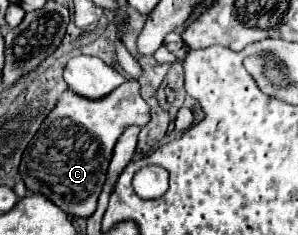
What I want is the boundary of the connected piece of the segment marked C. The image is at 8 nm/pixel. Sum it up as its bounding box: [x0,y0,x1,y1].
[20,80,150,218]

